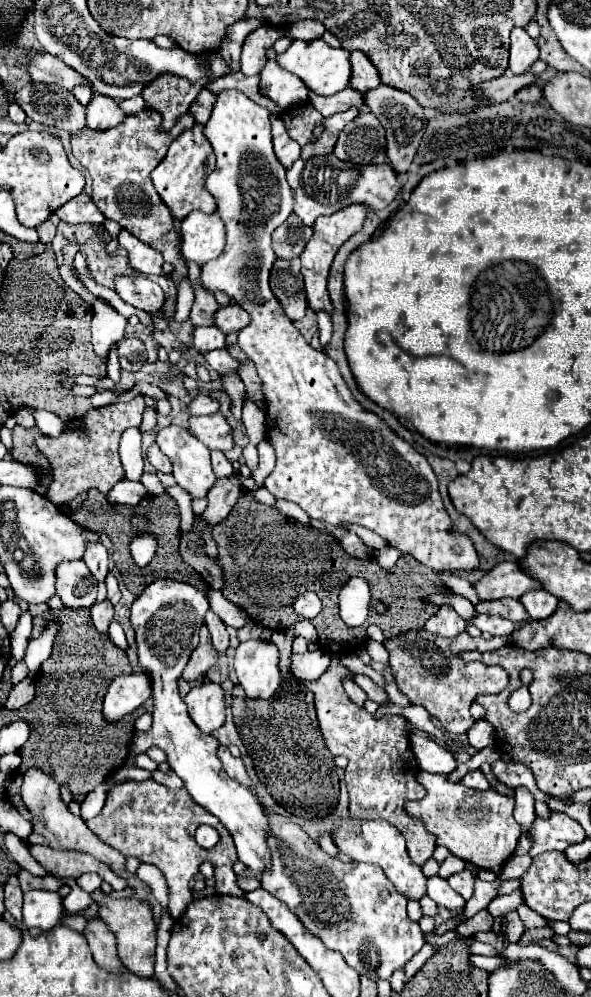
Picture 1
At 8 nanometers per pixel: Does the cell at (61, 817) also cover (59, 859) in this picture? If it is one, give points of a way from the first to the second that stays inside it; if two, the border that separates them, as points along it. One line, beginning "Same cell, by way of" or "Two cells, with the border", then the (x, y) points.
Two cells, with the border (29, 845), (46, 845), (56, 850), (81, 850), (91, 854), (97, 861), (104, 862), (114, 872), (119, 873)

